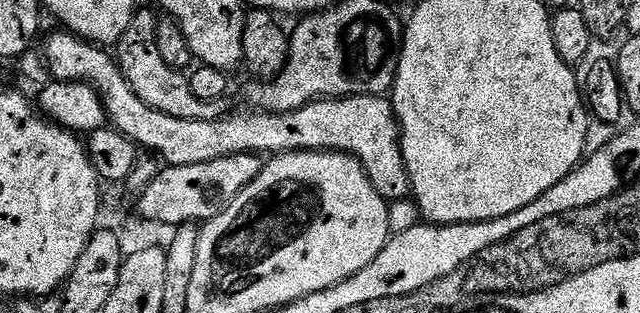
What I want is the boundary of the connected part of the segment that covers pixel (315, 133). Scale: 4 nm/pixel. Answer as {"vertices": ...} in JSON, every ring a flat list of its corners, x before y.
{"vertices":[[67,31,49,32,47,34,48,42,42,48,42,61,46,66,51,80,53,81,84,81,91,85,97,93,100,94,100,102,104,104,104,112,107,120,110,122,111,128,116,129,122,135,126,135,131,141,136,142,141,150,147,151,155,155,165,166,170,165,189,165,190,163,210,163,214,159,222,159,229,157,235,153,255,153,257,155,279,155,281,153,298,153,301,151,311,151,313,153,346,153,348,156,359,161,360,165,366,171,366,175,370,179,370,183,374,183,374,191,378,191,378,195,382,195,384,200,391,203,393,201,405,200,412,192,412,184,410,183,410,175,406,171,406,163,402,159,402,147,400,146,400,125,396,121,396,112,392,106,391,100,387,96,378,97,326,97,323,101,312,101,306,107,302,107,298,111,290,111,289,113,265,113,263,111,252,111,256,113,232,113,218,117,214,121,195,121,194,119,174,119,170,115,162,115,162,111,154,111,154,107,146,107,146,103,142,103,142,99,138,99,138,95,134,95,134,91,130,87,130,83,126,83,126,79,122,75,119,65,116,64,115,56,107,48,99,45,93,45,90,41,84,41,75,33]]}

